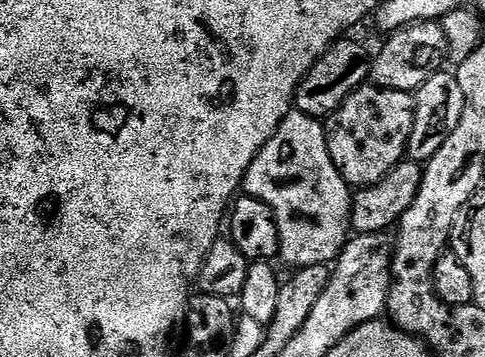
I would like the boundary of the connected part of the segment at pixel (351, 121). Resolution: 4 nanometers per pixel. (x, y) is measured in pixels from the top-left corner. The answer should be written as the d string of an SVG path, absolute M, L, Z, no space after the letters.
M367 83L361 85L356 91L352 91L340 108L325 118L326 142L330 158L336 171L340 171L340 175L346 180L347 185L351 187L374 185L380 179L384 179L384 175L388 175L388 171L392 171L392 167L396 167L404 160L407 156L408 139L412 135L414 98L413 92L381 89L376 84Z

